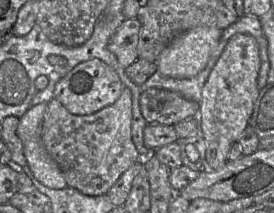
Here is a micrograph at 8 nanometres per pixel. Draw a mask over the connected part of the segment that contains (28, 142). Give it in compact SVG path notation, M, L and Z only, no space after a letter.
M47 103L30 107L19 118L17 135L23 145L27 166L33 176L44 186L51 189L64 189L66 180L51 156L46 151L42 138L42 123Z

